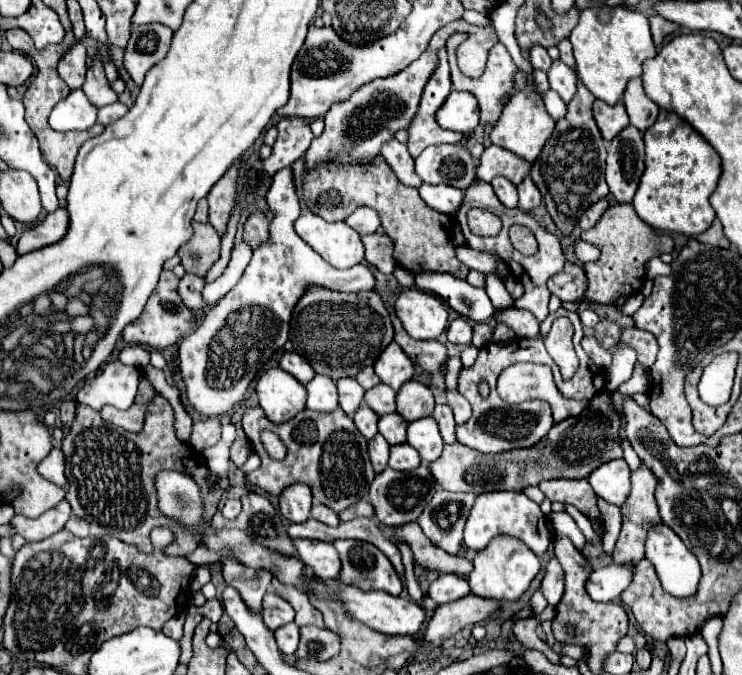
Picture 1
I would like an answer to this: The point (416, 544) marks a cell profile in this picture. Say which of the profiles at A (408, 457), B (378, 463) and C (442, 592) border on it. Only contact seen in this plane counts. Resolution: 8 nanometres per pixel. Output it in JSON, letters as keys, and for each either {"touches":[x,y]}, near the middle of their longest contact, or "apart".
{"A":"apart","B":"apart","C":{"touches":[450,573]}}

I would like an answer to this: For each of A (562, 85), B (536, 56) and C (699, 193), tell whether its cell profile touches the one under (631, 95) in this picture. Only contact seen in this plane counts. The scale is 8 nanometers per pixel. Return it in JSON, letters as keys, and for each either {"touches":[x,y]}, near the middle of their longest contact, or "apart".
{"A":"apart","B":"apart","C":{"touches":[654,122]}}

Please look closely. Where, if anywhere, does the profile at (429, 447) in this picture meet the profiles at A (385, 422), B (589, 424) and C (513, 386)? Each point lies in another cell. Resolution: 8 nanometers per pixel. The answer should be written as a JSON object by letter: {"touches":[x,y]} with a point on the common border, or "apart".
{"A":{"touches":[406,432]},"B":{"touches":[438,456]},"C":"apart"}

